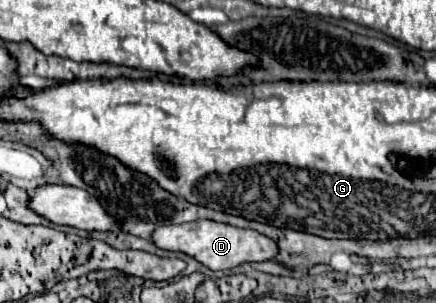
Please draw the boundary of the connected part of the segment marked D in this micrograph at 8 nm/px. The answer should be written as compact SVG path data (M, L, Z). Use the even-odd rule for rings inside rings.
M192 221L192 223L182 223L182 225L156 227L150 241L158 249L182 251L212 271L230 269L248 261L266 261L276 255L276 245L272 245L272 239L252 229L240 229L240 227L232 227L232 225L216 223L216 221Z

